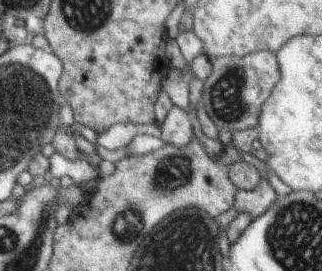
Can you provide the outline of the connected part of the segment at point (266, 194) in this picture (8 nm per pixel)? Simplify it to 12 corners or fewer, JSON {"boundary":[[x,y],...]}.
{"boundary":[[261,179],[253,190],[237,190],[237,214],[257,218],[274,203],[270,184]]}

